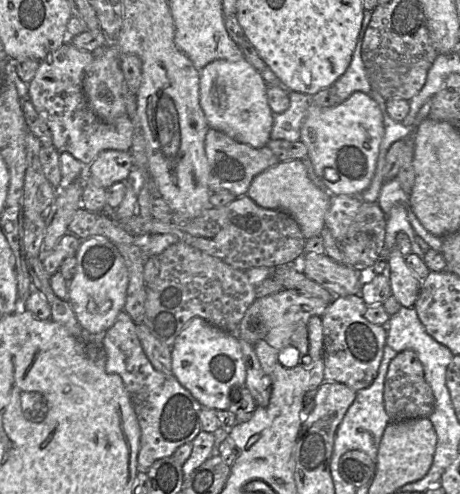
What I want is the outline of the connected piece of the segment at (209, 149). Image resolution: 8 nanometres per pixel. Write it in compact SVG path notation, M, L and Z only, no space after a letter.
M210 128L206 134L205 153L209 166L208 187L211 192L229 191L236 197L246 196L253 179L280 162L267 146L251 147L214 128Z

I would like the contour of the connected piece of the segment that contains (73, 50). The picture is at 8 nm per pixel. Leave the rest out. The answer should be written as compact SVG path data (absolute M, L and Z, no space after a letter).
M70 41L65 42L60 48L40 61L37 72L29 83L29 99L36 111L49 127L53 146L59 152L68 152L74 158L89 166L104 150L130 151L133 144L134 126L125 114L113 122L100 119L90 108L83 90L83 79L86 68L93 62L94 53L76 48Z

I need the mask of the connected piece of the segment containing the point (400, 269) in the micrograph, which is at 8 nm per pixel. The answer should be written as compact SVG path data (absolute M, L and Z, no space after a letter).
M398 248L388 253L388 263L392 295L403 307L414 307L422 280L409 268Z

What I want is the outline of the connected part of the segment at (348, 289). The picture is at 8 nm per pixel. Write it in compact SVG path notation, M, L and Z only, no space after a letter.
M304 254L303 274L336 297L359 295L363 287L360 271L339 264L326 254Z

